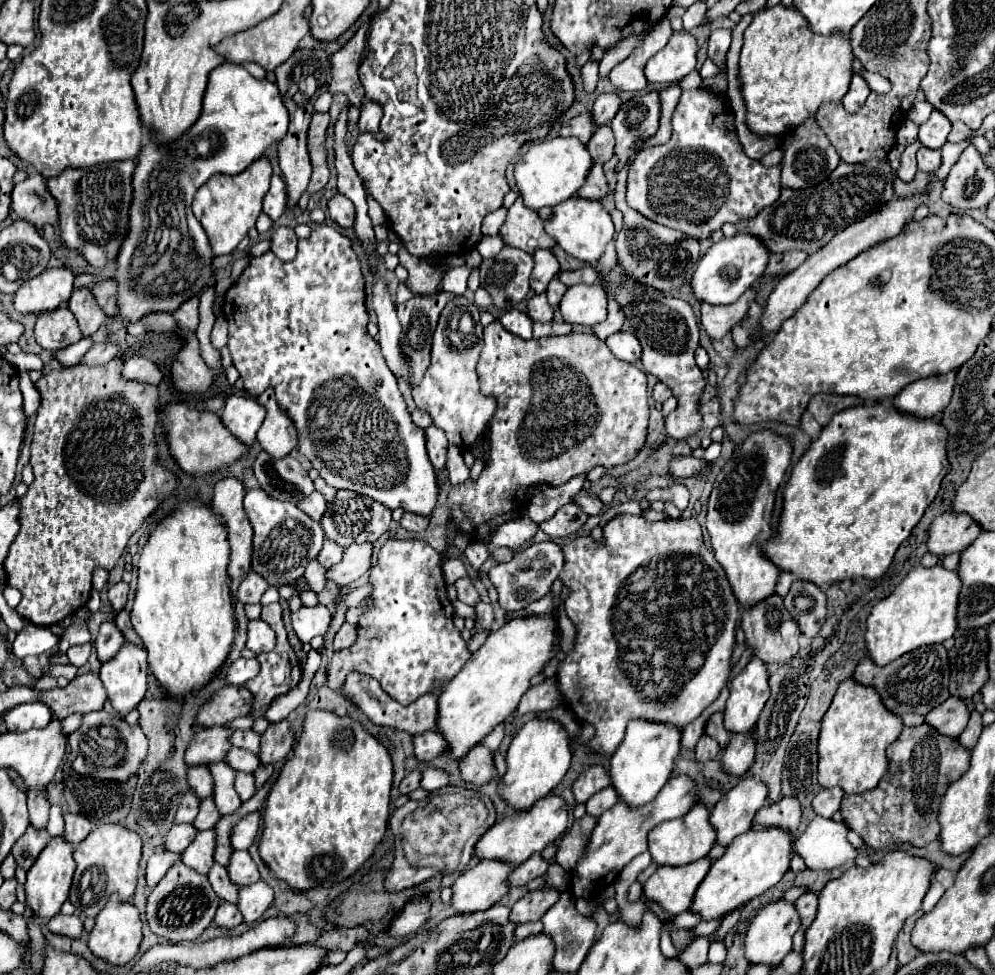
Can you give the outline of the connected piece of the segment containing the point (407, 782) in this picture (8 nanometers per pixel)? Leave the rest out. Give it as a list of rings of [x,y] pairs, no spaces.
[[[420,769],[410,771],[410,773],[402,779],[402,783],[400,783],[400,793],[402,793],[402,795],[412,793],[414,789],[420,787],[420,781],[422,781],[422,771],[420,771]]]

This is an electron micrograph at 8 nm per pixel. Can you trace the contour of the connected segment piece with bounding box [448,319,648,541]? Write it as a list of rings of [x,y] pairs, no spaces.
[[[494,319],[488,327],[484,327],[484,345],[482,345],[482,353],[476,365],[478,377],[480,377],[480,385],[482,391],[486,391],[486,395],[492,395],[496,399],[496,411],[494,417],[490,421],[490,455],[488,455],[488,471],[482,471],[480,477],[476,481],[468,479],[460,485],[454,485],[448,493],[448,513],[450,513],[450,523],[454,525],[456,531],[462,531],[464,535],[470,537],[470,541],[480,541],[484,537],[492,537],[492,533],[506,521],[510,519],[518,519],[522,517],[522,513],[526,511],[526,507],[530,505],[530,489],[542,483],[552,483],[552,485],[562,485],[564,481],[568,481],[574,475],[580,473],[588,473],[592,467],[596,465],[604,465],[604,467],[616,467],[616,465],[624,465],[628,461],[632,461],[642,445],[646,443],[646,435],[648,435],[648,393],[646,393],[646,375],[636,367],[630,365],[626,361],[620,361],[612,355],[612,351],[608,349],[608,345],[598,339],[592,333],[572,333],[568,337],[546,337],[546,339],[518,339],[516,335],[512,335],[510,331],[506,331],[502,327],[502,323],[498,319]]]

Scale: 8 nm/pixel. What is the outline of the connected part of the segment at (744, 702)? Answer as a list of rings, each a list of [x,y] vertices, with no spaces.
[[[762,659],[750,663],[730,681],[730,697],[724,709],[724,725],[732,733],[748,733],[754,729],[762,707],[770,697],[768,667]]]

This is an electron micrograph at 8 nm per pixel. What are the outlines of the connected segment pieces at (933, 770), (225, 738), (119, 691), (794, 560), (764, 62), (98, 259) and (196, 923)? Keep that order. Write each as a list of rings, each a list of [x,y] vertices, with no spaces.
[[[922,723],[918,727],[904,727],[898,741],[888,747],[888,757],[888,773],[876,789],[844,795],[840,807],[844,823],[872,849],[882,849],[898,841],[924,847],[940,835],[938,809],[942,797],[948,785],[966,773],[970,749],[960,745],[958,739],[946,737],[932,725]]]
[[[210,727],[196,733],[186,749],[186,763],[190,765],[210,765],[216,761],[224,761],[228,751],[232,749],[230,737],[234,729],[228,727]]]
[[[124,643],[120,651],[100,667],[100,679],[118,715],[126,715],[144,699],[148,689],[146,649]]]
[[[884,403],[848,407],[836,413],[792,469],[784,489],[784,511],[778,533],[762,545],[762,551],[782,571],[792,571],[794,577],[810,579],[818,587],[856,577],[882,577],[898,547],[910,537],[926,507],[934,501],[944,475],[950,471],[946,443],[948,429],[936,423],[936,419],[906,415]]]
[[[778,3],[774,7],[756,11],[752,23],[744,33],[744,45],[740,53],[740,81],[744,103],[748,109],[748,127],[758,135],[786,133],[790,131],[790,127],[796,127],[798,123],[804,123],[804,119],[814,115],[824,101],[840,101],[848,93],[850,81],[854,77],[852,63],[854,53],[848,35],[814,33],[806,17],[794,5],[786,7]]]
[[[114,161],[88,169],[68,167],[58,177],[48,179],[48,189],[58,199],[60,207],[62,243],[68,249],[76,249],[96,269],[114,263],[128,237],[134,167],[136,161]]]
[[[180,861],[174,867],[170,867],[170,871],[164,875],[164,879],[150,893],[148,907],[146,907],[146,919],[148,919],[150,929],[156,935],[160,935],[172,943],[184,941],[184,939],[192,941],[192,939],[198,939],[202,935],[202,931],[210,925],[220,901],[222,899],[218,899],[218,895],[214,893],[208,877],[192,871],[190,867],[186,867]]]

